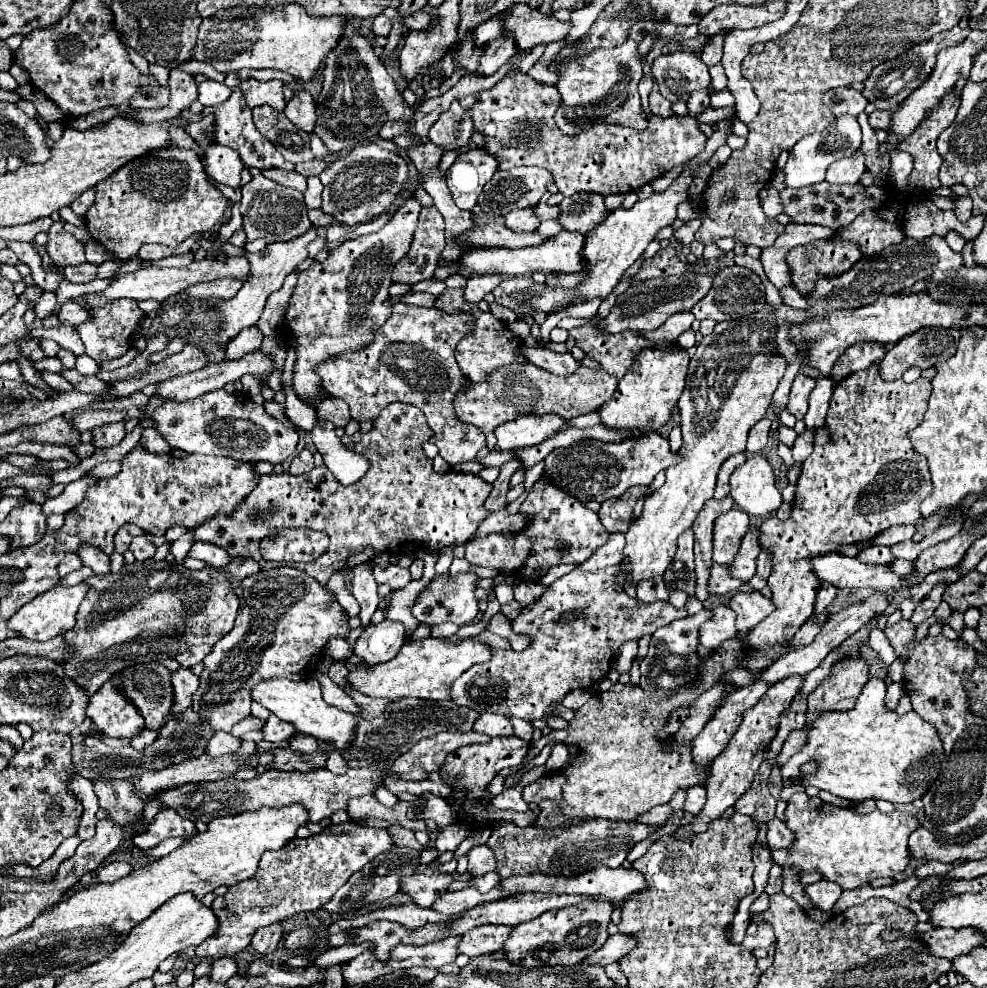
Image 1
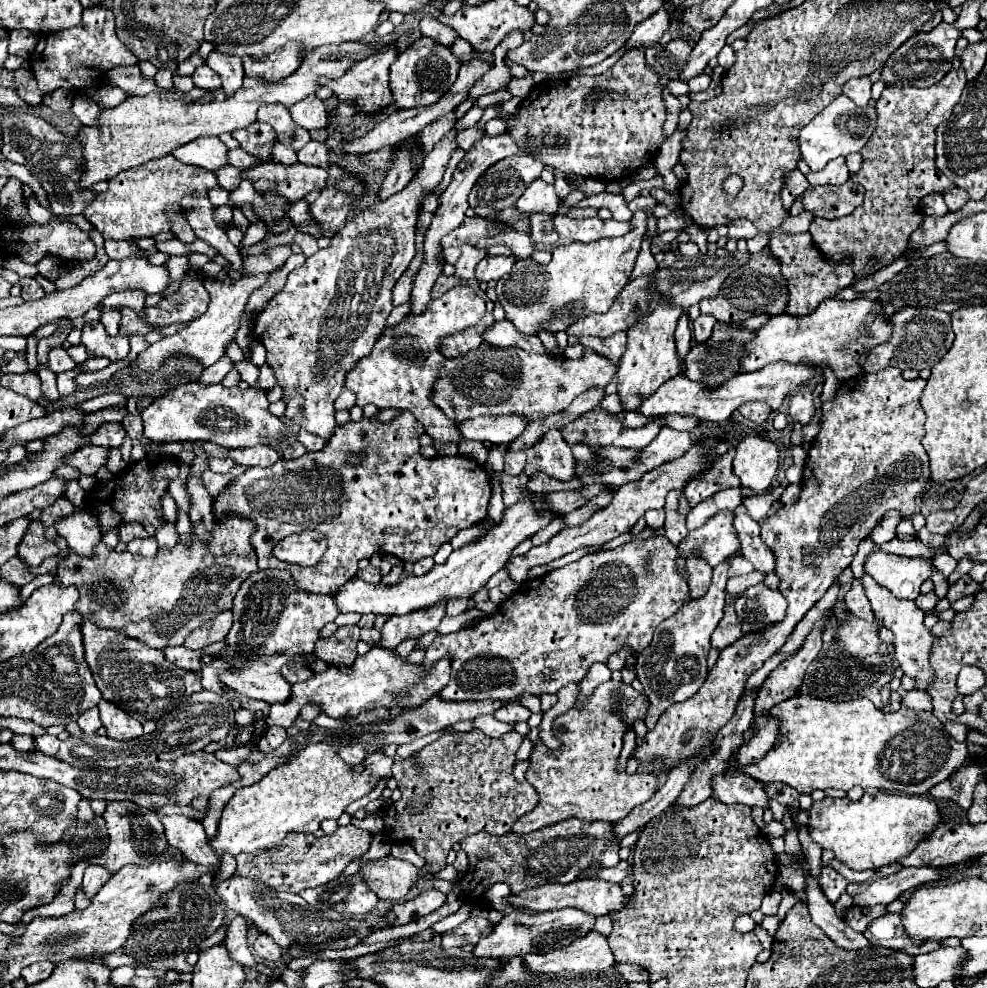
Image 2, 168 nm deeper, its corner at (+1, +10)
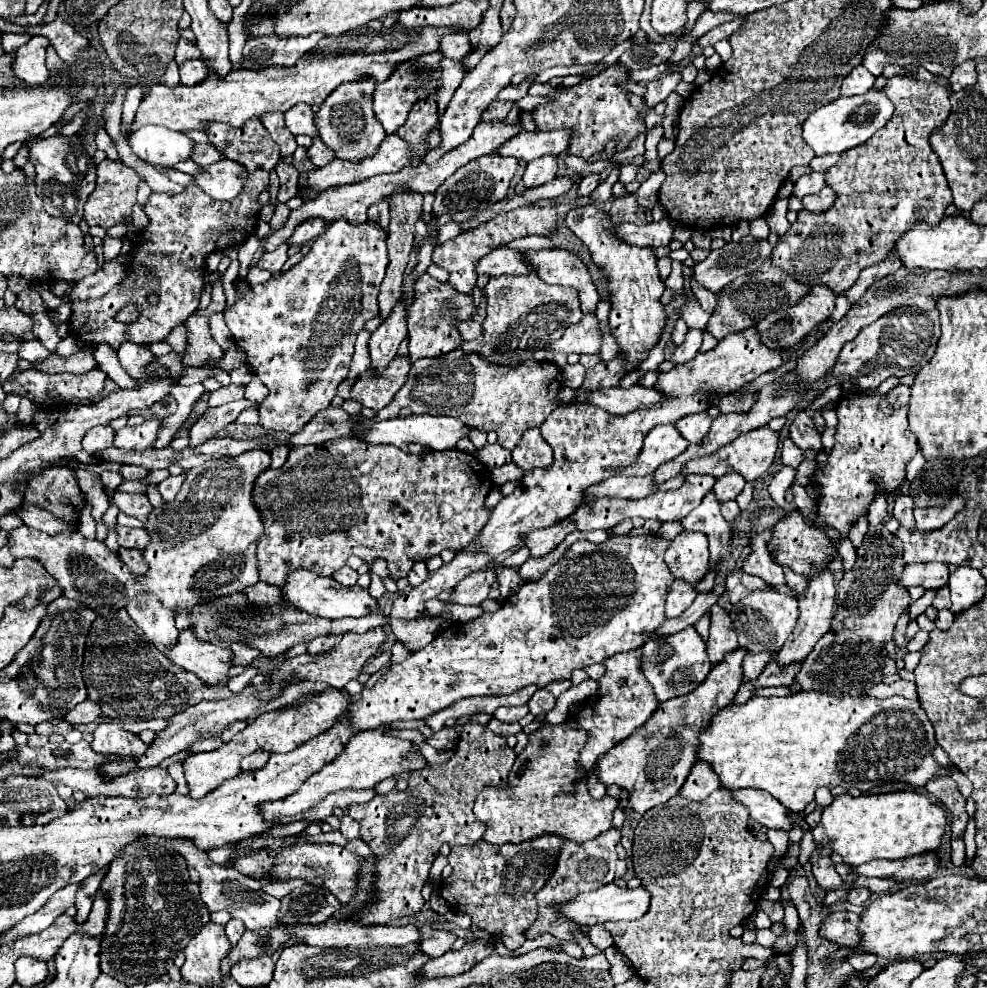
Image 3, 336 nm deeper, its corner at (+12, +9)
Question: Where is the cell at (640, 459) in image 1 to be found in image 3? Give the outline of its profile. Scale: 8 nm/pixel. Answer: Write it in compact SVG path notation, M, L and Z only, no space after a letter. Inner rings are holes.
M665 424L653 428L643 442L643 448L633 462L633 466L625 470L617 470L619 476L647 476L651 474L657 466L673 460L675 456L683 454L687 450L689 442L677 432L675 426Z

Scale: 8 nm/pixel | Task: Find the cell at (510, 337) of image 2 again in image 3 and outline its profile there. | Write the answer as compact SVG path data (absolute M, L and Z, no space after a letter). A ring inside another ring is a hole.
M469 320L469 322L461 322L459 326L459 332L463 336L463 340L473 340L473 338L481 338L481 322L475 322L475 320Z

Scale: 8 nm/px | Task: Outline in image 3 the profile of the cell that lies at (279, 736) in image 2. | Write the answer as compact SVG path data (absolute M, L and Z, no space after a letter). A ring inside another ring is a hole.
M257 750L257 752L253 752L253 754L249 754L249 756L245 756L243 760L241 760L241 770L243 772L251 772L251 770L257 770L257 768L261 768L261 766L265 766L265 762L269 760L269 752L265 750Z

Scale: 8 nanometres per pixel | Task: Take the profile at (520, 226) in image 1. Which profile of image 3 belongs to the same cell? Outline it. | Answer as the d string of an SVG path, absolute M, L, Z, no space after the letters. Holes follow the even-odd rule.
M543 156L527 164L523 174L523 184L525 188L537 188L543 186L545 182L551 182L555 174L557 174L557 158Z

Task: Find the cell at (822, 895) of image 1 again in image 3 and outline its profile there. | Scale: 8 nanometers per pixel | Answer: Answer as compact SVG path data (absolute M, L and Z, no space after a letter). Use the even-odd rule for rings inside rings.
M815 854L813 856L813 876L817 880L817 884L823 888L823 890L839 890L843 886L843 880L839 878L839 874L835 872L833 868L833 862L829 860L829 856L819 856Z

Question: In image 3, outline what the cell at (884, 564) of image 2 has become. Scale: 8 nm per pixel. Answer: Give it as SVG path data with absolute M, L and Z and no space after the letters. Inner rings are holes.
M921 562L921 564L905 564L899 586L911 588L911 586L923 586L923 588L941 588L947 586L949 570L943 562Z

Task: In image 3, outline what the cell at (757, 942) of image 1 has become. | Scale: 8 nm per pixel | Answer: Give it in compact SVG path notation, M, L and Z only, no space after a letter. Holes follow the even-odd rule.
M779 900L785 909L785 928L789 932L795 932L799 927L799 916L792 901Z

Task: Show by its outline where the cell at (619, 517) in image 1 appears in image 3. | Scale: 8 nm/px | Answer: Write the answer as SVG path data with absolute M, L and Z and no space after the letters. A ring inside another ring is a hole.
M573 522L569 524L553 524L545 530L535 530L533 534L529 534L525 538L525 546L531 550L531 556L537 558L537 556L545 556L549 554L567 534L573 532Z

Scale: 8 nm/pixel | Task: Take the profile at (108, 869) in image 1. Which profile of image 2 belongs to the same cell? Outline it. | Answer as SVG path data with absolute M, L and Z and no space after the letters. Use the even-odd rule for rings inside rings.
M90 865L84 873L84 881L82 881L82 891L86 893L86 897L94 897L94 893L104 885L104 881L108 881L112 875L100 867L100 865Z

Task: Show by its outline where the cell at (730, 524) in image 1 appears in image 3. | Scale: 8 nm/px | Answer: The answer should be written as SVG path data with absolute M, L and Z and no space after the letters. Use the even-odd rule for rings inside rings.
M681 532L665 552L665 562L675 578L687 580L691 584L699 582L709 566L709 540L705 534Z

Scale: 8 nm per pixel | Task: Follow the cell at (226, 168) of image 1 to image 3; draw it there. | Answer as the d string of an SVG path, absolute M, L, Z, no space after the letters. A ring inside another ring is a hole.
M145 126L129 136L133 152L149 162L173 168L177 162L189 160L195 148L195 140L183 132L173 132L163 126Z

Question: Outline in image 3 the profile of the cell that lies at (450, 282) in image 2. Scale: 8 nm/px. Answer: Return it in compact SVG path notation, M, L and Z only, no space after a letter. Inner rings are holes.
M423 274L417 284L415 284L415 298L413 298L413 304L409 308L409 358L411 362L419 360L419 358L431 358L431 356L441 356L441 354L447 354L455 348L461 346L463 338L457 330L457 324L463 322L463 320L471 320L477 306L473 302L473 296L467 296L467 294L461 294L461 292L455 292L453 286L449 282L439 282L435 278L431 278L429 274ZM445 298L455 298L457 300L457 310L453 314L443 314L439 304L445 300Z

